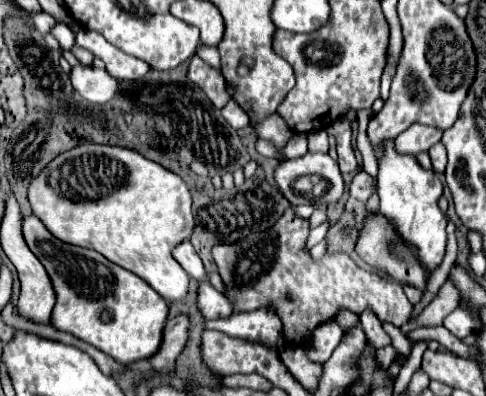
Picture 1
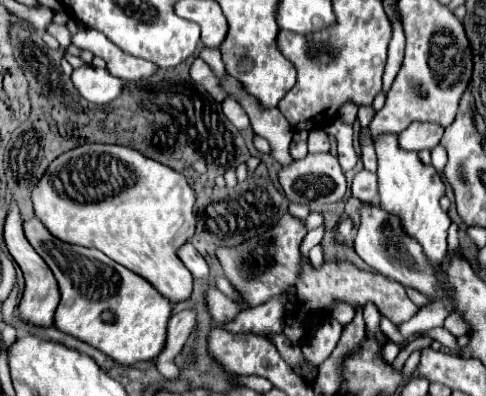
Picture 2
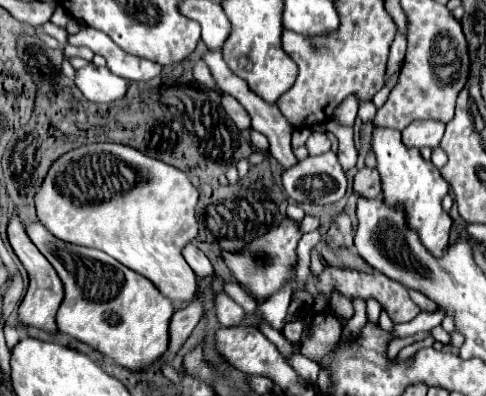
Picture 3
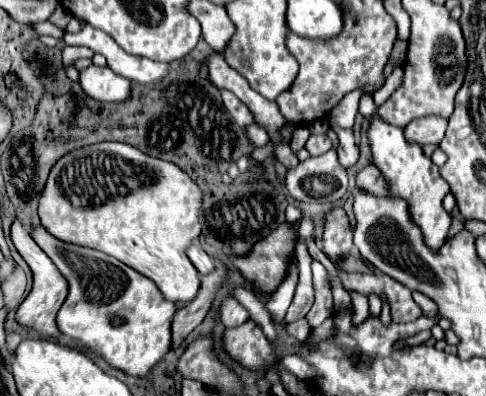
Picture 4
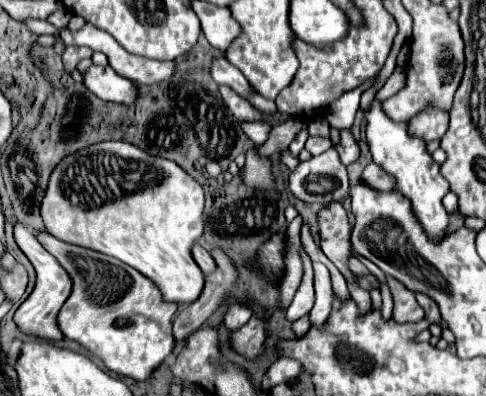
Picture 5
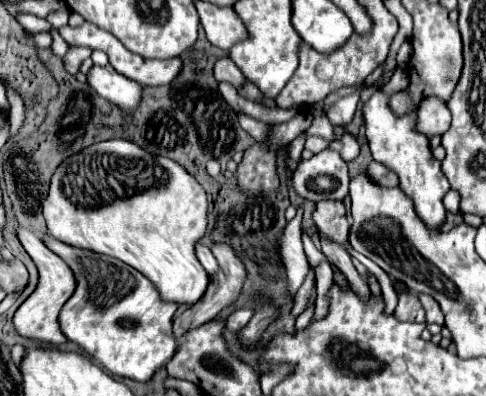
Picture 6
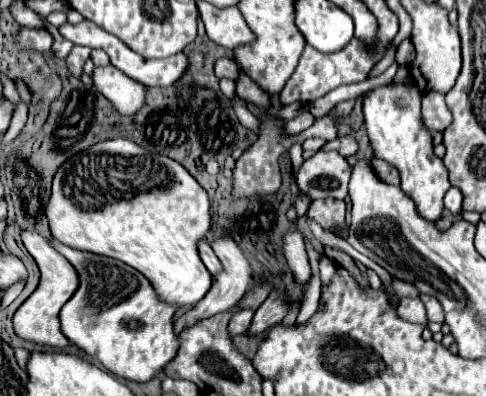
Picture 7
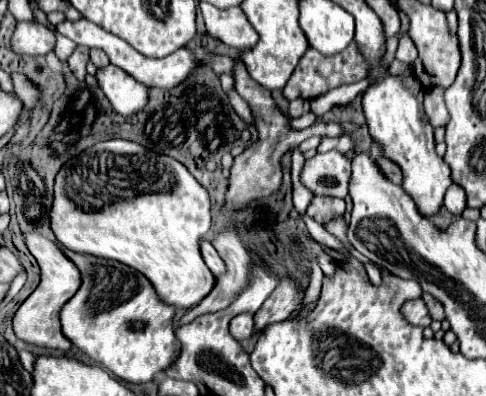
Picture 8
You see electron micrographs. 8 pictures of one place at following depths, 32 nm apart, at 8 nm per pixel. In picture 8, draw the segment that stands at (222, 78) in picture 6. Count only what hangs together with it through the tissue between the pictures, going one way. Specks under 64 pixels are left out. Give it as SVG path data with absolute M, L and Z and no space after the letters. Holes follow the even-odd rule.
M212 56L212 68L216 72L216 76L222 76L222 74L234 74L234 60L228 58L228 56Z

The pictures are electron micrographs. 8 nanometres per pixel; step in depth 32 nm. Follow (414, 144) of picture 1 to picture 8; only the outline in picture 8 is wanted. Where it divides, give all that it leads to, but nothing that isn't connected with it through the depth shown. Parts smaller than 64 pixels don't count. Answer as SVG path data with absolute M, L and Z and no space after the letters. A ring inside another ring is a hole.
M428 88L424 94L424 114L432 128L446 126L450 120L450 114L444 104L444 90L442 88Z

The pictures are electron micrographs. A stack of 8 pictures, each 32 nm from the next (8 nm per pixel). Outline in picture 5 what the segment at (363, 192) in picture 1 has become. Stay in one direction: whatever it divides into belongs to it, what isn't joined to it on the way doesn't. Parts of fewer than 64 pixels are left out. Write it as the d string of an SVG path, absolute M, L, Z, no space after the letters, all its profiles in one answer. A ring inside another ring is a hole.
M374 162L364 168L364 172L360 174L360 182L376 192L392 190L392 180L388 180L388 176L384 176L384 172L380 172L380 166Z

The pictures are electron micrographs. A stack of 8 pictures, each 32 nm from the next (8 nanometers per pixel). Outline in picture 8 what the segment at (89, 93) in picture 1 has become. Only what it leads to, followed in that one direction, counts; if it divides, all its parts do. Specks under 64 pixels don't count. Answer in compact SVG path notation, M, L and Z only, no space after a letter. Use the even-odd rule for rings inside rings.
M112 64L106 68L98 68L96 82L114 110L122 116L140 112L140 108L144 108L144 104L148 102L148 88L138 80L132 80L132 76Z

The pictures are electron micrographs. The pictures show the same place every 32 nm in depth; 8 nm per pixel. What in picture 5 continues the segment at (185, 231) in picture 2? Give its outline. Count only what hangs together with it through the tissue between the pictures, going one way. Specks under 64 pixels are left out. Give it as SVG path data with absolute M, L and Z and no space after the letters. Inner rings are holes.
M100 142L100 144L92 144L88 148L82 148L74 154L68 154L66 158L62 158L58 162L58 166L52 170L50 174L50 180L48 180L48 188L46 188L46 194L40 202L40 216L44 220L44 226L46 226L46 232L50 232L52 236L56 236L58 240L62 242L68 242L68 244L76 244L76 246L86 246L86 248L92 248L92 250L98 250L98 252L104 252L108 256L114 256L118 260L122 260L124 264L136 268L138 272L142 272L146 278L150 278L162 292L164 300L168 302L176 302L176 304L190 304L194 302L202 288L204 288L204 274L200 272L200 268L196 268L196 262L192 260L190 256L190 248L192 244L202 236L204 232L204 220L202 220L202 210L204 210L204 190L202 186L192 178L188 176L176 162L172 160L164 160L164 158L156 158L156 156L150 156L146 152L142 152L138 146L134 144L128 144L128 142Z

